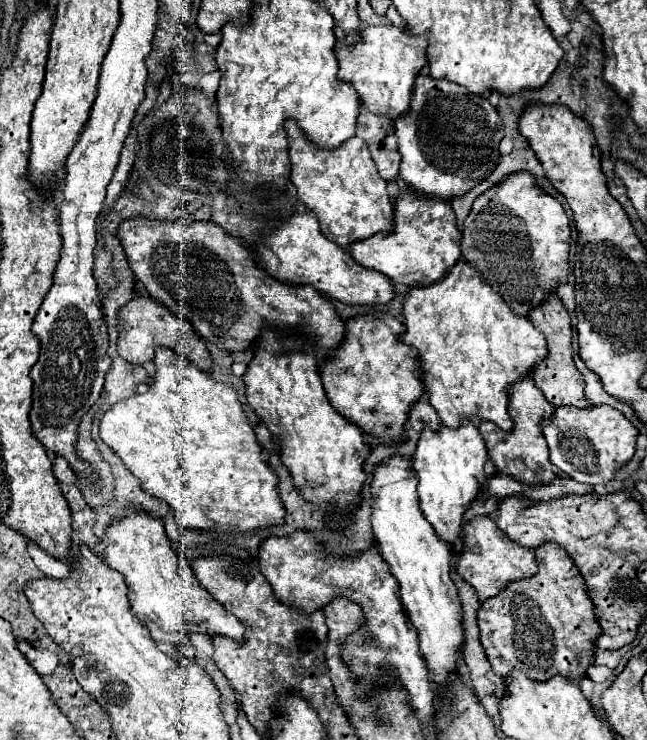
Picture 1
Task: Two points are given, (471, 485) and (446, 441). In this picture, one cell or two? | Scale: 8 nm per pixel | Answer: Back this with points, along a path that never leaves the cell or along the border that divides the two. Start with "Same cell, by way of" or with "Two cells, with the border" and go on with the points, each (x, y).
Same cell, by way of (463, 478), (461, 453)

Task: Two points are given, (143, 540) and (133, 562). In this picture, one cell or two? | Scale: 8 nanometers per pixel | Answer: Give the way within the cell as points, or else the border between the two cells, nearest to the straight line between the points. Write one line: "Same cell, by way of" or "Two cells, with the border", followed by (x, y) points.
Same cell, by way of (144, 553)

